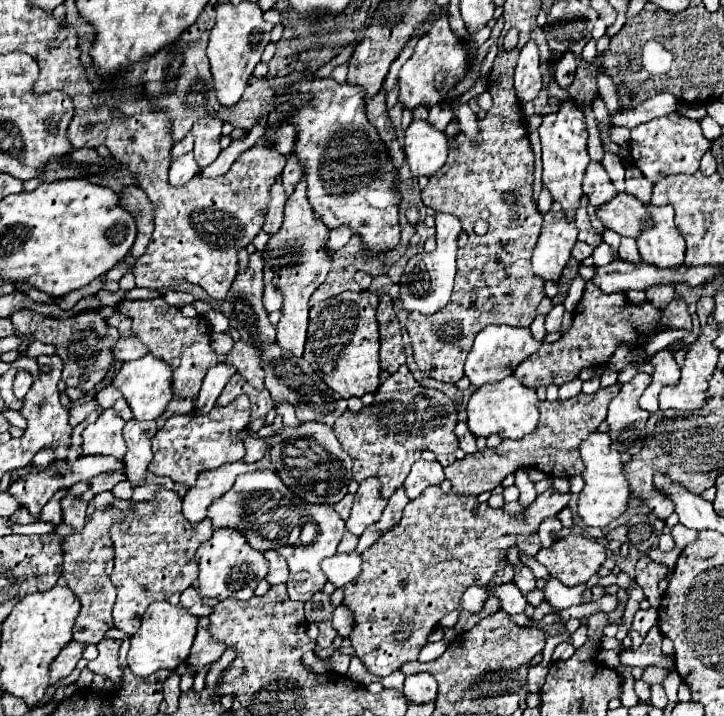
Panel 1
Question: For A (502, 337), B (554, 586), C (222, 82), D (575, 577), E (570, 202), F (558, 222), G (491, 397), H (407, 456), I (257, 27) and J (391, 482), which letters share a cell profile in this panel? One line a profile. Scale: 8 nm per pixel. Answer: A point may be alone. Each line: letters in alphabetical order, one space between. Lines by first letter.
A
B
C I
D
E
F
G
H J

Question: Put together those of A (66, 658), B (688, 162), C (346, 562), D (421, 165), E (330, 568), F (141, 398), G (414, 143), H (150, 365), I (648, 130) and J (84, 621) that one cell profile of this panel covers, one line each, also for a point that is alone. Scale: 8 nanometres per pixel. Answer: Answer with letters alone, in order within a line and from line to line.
A
B I
C E
D G
F H
J

